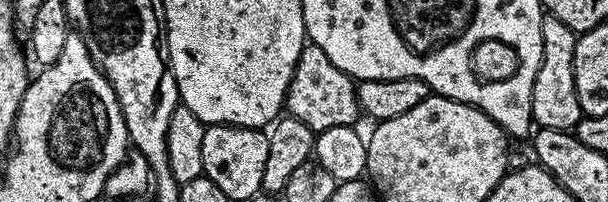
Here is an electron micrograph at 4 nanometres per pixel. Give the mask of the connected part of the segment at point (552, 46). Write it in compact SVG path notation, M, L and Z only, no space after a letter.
M546 16L541 22L543 27L543 59L539 75L535 75L533 88L533 120L543 129L576 130L583 116L579 99L575 95L575 75L573 74L573 52L578 34L559 19Z

